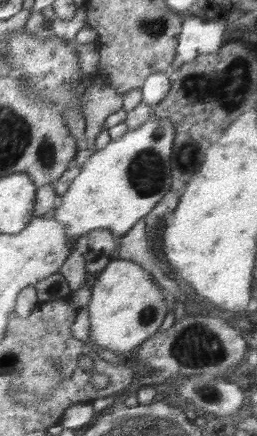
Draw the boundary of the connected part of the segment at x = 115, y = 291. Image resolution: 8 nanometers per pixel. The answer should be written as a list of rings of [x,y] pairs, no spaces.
[[[126,259],[112,261],[100,274],[93,288],[89,311],[91,315],[89,338],[96,345],[110,349],[114,357],[134,355],[143,342],[147,342],[147,339],[161,327],[165,315],[169,313],[161,286],[153,281],[153,275],[147,273],[143,265]]]

